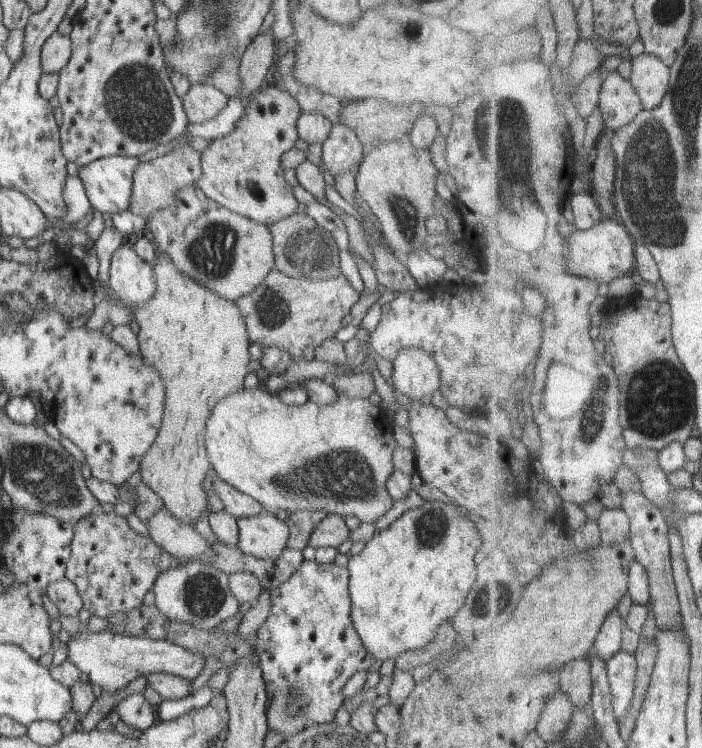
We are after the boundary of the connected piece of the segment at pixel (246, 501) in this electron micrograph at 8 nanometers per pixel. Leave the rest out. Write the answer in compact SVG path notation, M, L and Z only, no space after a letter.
M214 478L213 486L216 495L224 504L224 510L234 515L234 518L257 515L265 510L252 496L243 494L225 480Z

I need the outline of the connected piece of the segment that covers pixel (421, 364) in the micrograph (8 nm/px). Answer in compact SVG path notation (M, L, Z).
M420 347L400 350L393 361L394 387L410 402L439 389L439 367L430 354Z

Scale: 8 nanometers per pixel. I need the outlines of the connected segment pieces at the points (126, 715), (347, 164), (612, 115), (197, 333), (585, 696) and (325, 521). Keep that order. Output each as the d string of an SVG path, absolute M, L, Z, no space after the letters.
M134 693L125 697L114 712L119 714L119 718L122 718L126 725L143 731L156 723L154 709L142 693Z
M343 124L333 125L322 145L322 164L335 178L356 169L366 150L351 128Z
M615 70L604 84L601 109L606 126L617 130L634 122L644 111L645 103L632 79Z
M158 254L153 269L157 286L152 298L143 306L132 306L130 309L133 320L140 327L137 338L141 358L159 374L164 386L165 400L159 432L150 449L142 457L139 470L142 474L141 482L160 496L163 508L179 521L193 525L209 507L209 498L202 487L206 474L211 470L204 439L206 422L212 407L224 396L244 389L243 381L250 363L248 348L251 341L248 338L244 316L235 301L220 298L216 292L182 274L168 254Z
M576 659L566 663L558 672L562 689L571 694L577 706L586 706L593 702L595 678L593 662L588 659Z
M328 514L312 529L308 545L312 548L338 547L350 536L350 530L340 515Z

